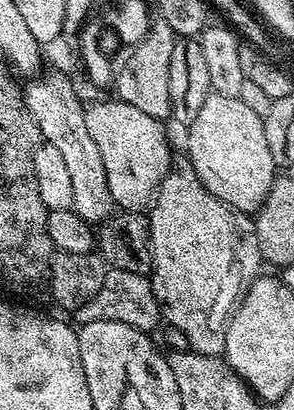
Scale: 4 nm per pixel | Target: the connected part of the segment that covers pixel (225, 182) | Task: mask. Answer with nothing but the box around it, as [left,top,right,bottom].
[188,95,278,211]

